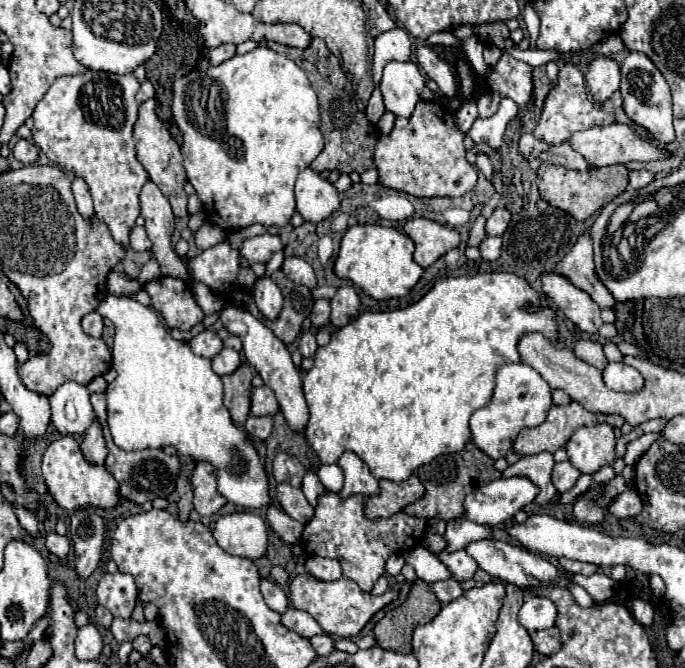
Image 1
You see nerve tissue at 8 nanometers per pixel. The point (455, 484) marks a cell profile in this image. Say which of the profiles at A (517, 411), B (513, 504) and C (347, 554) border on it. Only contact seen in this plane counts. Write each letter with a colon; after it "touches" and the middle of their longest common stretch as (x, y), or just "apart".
A: touches (482, 451)
B: touches (474, 491)
C: touches (415, 515)

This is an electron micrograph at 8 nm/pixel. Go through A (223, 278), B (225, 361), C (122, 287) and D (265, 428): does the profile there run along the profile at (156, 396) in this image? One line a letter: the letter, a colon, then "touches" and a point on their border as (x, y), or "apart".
A: apart
B: touches (213, 370)
C: touches (119, 296)
D: touches (247, 433)

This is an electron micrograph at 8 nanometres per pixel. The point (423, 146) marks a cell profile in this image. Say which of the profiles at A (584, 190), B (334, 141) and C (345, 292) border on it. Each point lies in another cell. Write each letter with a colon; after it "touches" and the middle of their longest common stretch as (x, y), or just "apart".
A: apart
B: touches (374, 151)
C: apart

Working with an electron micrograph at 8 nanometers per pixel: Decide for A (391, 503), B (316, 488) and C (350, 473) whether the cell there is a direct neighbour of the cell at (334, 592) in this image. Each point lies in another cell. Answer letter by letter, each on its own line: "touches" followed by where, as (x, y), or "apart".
A: apart
B: apart
C: apart

